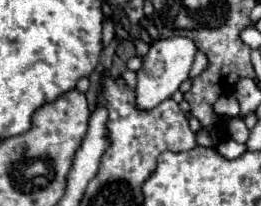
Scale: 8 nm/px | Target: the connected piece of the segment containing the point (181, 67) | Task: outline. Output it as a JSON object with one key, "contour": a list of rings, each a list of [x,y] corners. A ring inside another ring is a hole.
{"contour":[[[165,38],[165,40],[157,40],[151,44],[149,52],[143,56],[143,66],[137,72],[137,88],[135,88],[135,96],[137,96],[137,108],[139,110],[151,110],[157,108],[163,100],[171,98],[181,82],[185,82],[189,78],[189,70],[193,66],[195,60],[195,44],[189,38]]]}

